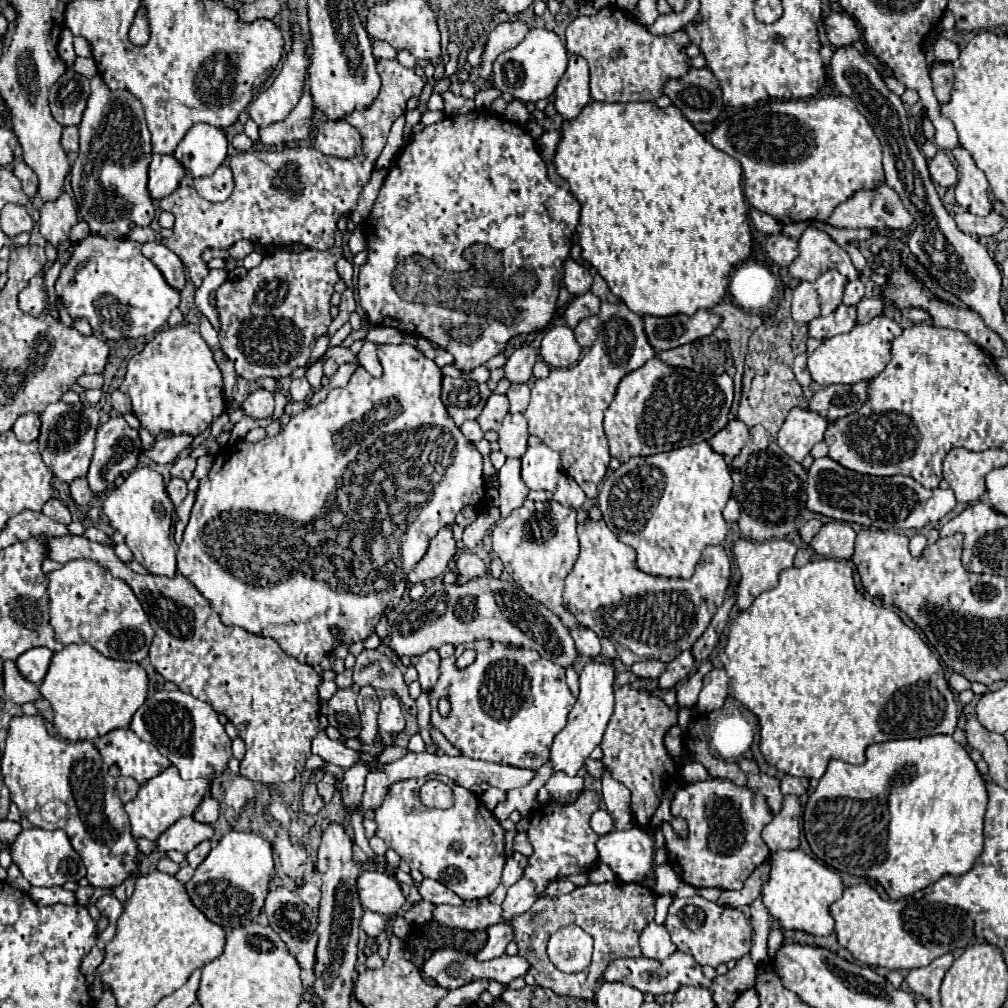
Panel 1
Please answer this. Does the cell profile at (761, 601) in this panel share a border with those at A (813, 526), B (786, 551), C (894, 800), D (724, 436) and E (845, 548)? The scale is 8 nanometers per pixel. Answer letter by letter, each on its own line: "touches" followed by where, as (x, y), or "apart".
A: apart
B: touches (767, 589)
C: touches (877, 743)
D: apart
E: touches (835, 559)

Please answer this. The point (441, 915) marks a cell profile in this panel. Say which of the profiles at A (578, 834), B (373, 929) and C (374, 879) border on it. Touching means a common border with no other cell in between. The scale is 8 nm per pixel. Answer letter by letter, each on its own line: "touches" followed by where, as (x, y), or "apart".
A: touches (503, 912)
B: apart
C: apart

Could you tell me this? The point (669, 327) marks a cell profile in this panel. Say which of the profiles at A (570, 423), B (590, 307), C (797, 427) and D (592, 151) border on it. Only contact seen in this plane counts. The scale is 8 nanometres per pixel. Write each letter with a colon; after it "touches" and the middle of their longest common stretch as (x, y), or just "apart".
A: touches (647, 336)
B: apart
C: apart
D: touches (677, 313)

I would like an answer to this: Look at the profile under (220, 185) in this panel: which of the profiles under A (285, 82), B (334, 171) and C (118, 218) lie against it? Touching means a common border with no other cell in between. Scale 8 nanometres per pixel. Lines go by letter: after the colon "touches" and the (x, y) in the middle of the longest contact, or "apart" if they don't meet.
A: apart
B: touches (213, 201)
C: apart

